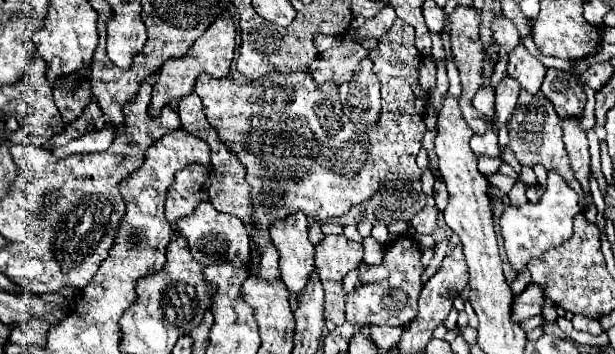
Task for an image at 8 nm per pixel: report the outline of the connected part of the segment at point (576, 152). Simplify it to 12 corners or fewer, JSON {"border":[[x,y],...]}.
{"border":[[563,119],[565,149],[587,199],[585,217],[595,223],[589,191],[589,143],[579,119]]}

